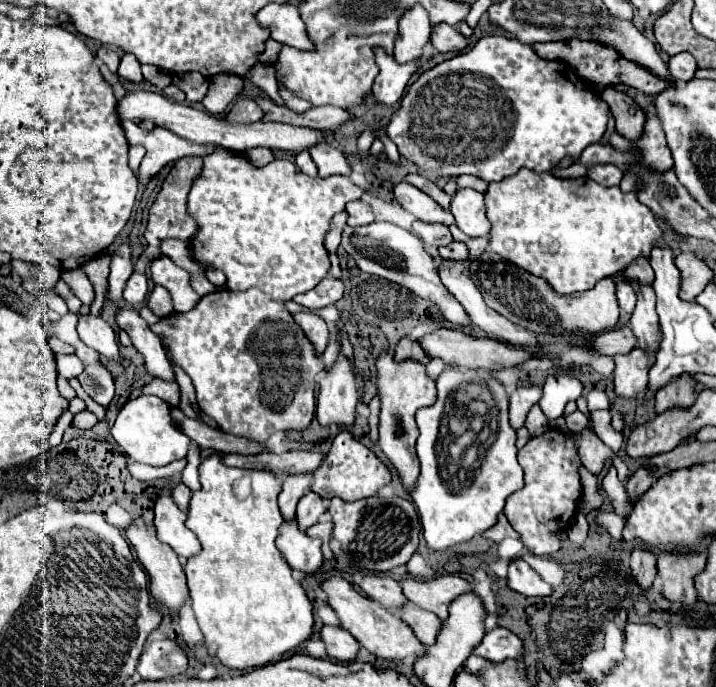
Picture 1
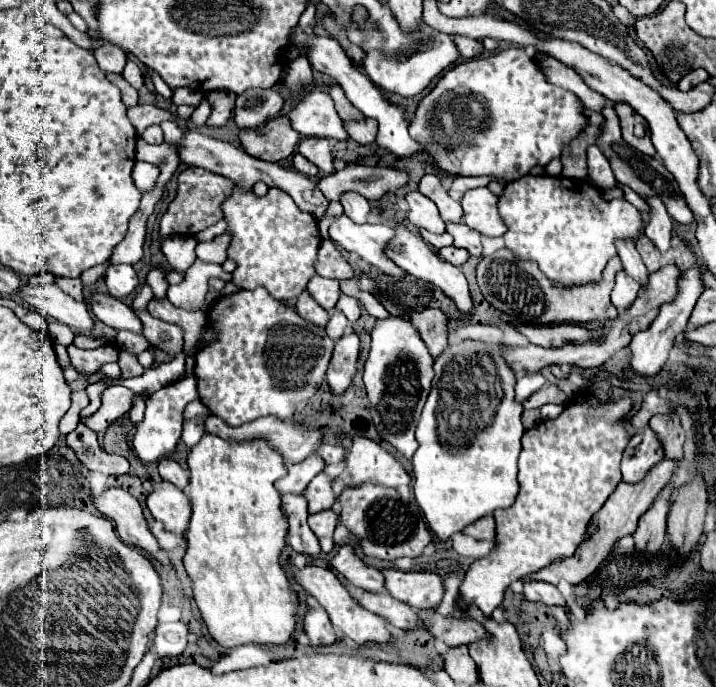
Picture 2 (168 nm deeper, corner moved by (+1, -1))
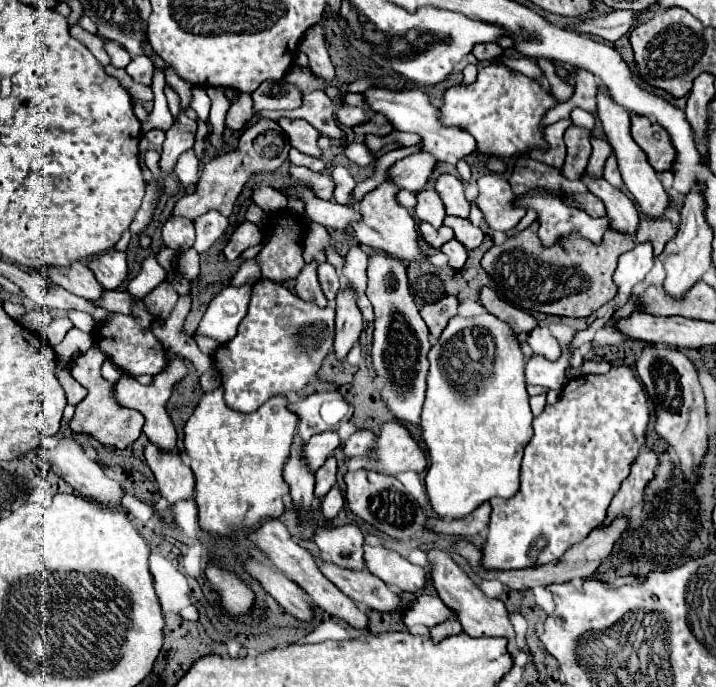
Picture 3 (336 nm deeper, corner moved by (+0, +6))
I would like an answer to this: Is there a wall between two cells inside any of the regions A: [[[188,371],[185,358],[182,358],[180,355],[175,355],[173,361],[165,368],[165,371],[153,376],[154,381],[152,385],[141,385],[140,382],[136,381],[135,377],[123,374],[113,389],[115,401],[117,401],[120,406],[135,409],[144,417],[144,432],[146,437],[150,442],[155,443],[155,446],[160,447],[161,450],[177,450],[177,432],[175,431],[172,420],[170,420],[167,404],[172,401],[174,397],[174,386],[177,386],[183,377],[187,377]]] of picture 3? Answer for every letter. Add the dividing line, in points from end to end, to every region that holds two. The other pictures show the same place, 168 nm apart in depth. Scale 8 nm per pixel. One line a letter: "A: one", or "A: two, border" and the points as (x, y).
A: one

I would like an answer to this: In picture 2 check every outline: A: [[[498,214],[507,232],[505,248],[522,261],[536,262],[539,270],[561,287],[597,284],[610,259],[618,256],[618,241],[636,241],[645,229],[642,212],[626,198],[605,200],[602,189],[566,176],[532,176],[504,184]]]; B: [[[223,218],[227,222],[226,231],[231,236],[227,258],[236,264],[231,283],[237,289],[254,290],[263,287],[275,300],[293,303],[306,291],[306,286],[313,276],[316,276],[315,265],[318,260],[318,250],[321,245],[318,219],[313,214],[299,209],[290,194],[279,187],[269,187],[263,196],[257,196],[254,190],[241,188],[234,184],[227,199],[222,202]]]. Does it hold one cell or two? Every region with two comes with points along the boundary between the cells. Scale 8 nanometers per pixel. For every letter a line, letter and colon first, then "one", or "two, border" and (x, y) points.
A: one
B: one

